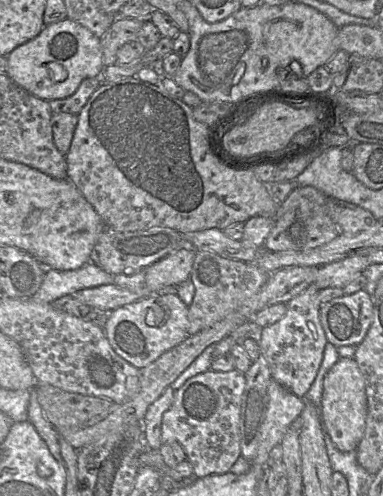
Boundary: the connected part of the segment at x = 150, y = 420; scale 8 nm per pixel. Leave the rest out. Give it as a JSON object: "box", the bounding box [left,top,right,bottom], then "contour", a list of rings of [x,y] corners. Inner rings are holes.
{"box":[143,387,175,450],"contour":[[[167,387],[160,397],[148,408],[143,421],[145,445],[148,450],[160,449],[163,414],[170,409],[174,401],[175,390]]]}

